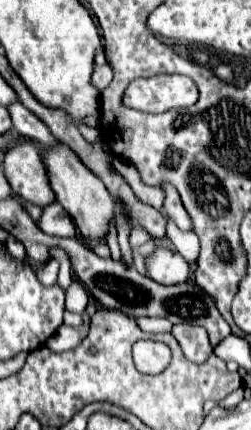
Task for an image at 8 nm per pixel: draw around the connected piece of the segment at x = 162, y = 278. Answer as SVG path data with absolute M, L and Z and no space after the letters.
M157 246L149 256L145 256L147 276L159 284L179 284L189 278L189 264L185 258L167 246Z

